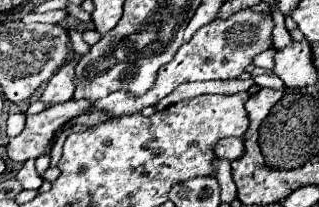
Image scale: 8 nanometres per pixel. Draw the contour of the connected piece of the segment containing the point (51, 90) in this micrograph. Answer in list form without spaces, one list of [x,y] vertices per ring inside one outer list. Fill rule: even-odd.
[[[73,55],[71,61],[63,63],[57,73],[49,79],[43,95],[41,95],[41,101],[49,101],[49,103],[61,103],[61,101],[69,101],[75,93],[75,83],[73,83],[73,77],[75,77],[75,65],[79,63],[81,55]]]

